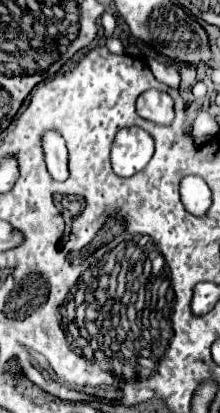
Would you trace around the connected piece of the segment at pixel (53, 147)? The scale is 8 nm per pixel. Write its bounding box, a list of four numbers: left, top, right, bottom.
[42,131,69,181]

